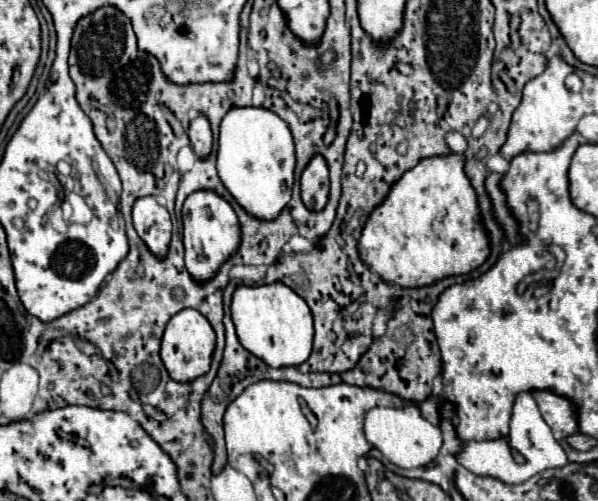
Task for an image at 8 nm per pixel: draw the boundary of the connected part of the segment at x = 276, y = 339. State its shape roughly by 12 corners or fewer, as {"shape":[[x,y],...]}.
{"shape":[[283,282],[237,286],[231,318],[271,368],[311,354],[313,316]]}

